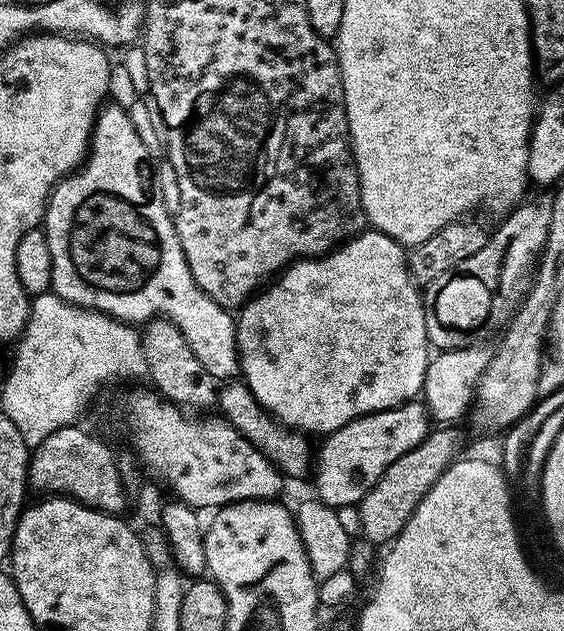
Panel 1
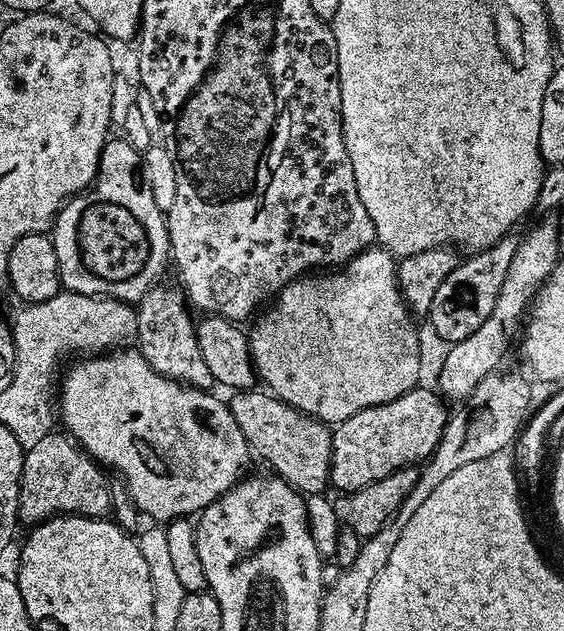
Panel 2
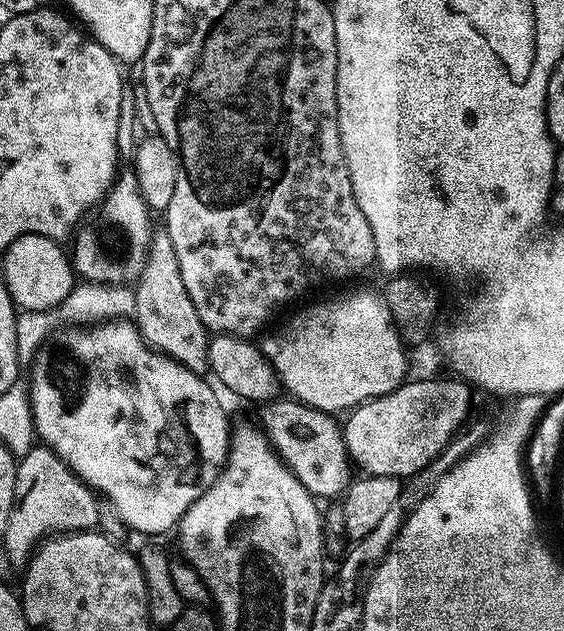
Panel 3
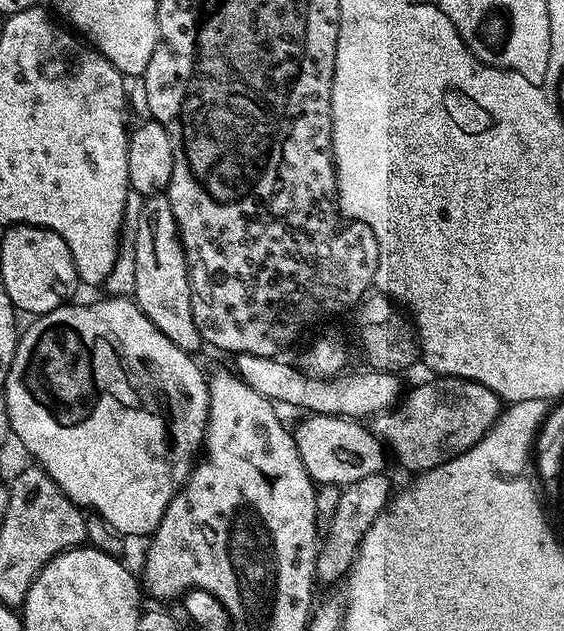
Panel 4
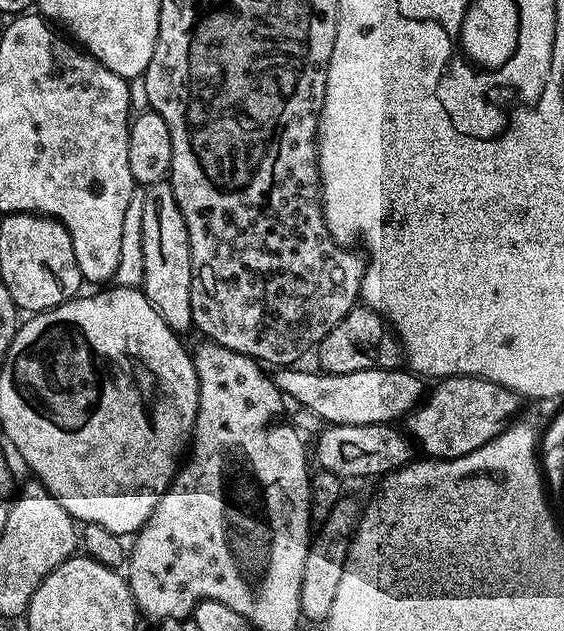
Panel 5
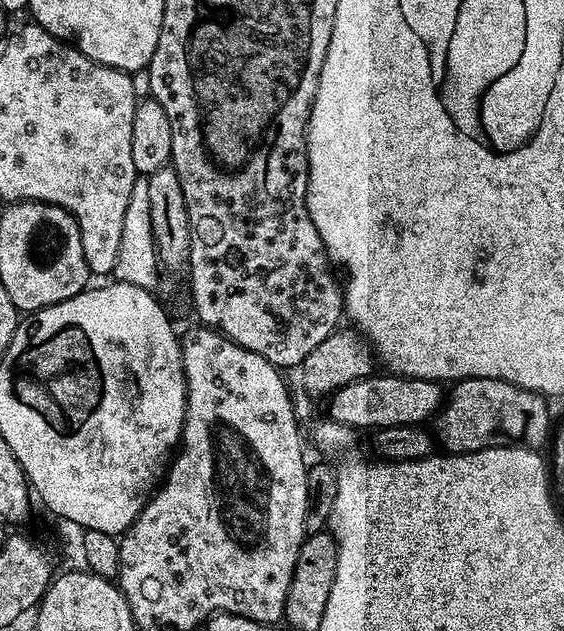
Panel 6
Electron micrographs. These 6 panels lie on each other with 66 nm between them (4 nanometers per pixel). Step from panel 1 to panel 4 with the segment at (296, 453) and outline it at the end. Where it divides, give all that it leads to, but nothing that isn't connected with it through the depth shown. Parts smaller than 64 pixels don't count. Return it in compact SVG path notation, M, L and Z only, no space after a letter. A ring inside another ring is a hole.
M308 414L303 417L297 428L294 428L296 438L296 449L302 458L302 466L306 466L306 474L317 485L337 484L343 486L350 482L358 482L358 478L366 478L369 474L384 472L384 456L386 460L386 449L383 440L372 431L371 427L364 428L359 419L346 416L321 416L319 414Z

